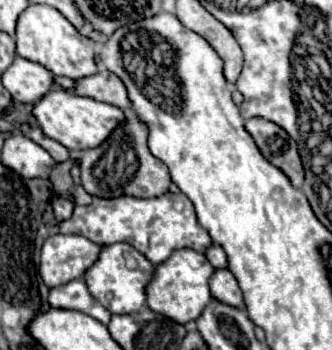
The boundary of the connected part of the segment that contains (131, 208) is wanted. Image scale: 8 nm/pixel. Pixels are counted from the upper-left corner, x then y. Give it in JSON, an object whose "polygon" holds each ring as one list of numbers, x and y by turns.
{"polygon":[[163,193,151,199,139,199,129,195,119,195,113,199,95,197,89,205,75,205,71,219,57,225,59,233,77,233,91,239,97,245,111,245,125,241,143,253,153,265,163,263,175,249,195,249,205,251,211,245,209,233,199,225,193,203,183,193]]}

